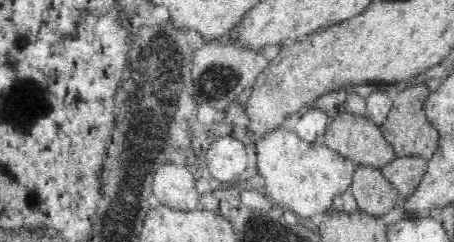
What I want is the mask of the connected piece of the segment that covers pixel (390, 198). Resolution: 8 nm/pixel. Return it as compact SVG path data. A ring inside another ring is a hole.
M371 164L356 165L350 190L359 209L373 216L395 210L402 198L398 187L388 180L381 168Z

